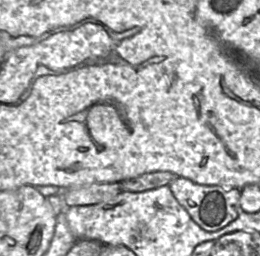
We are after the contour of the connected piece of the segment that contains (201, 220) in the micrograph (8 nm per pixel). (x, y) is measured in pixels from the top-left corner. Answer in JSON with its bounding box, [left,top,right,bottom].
[169,177,242,232]

